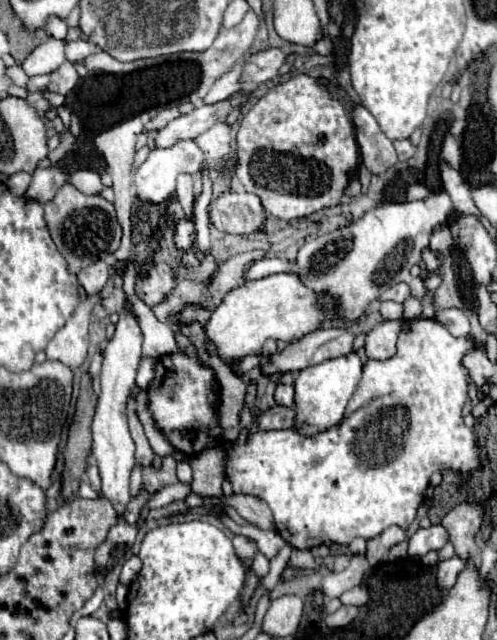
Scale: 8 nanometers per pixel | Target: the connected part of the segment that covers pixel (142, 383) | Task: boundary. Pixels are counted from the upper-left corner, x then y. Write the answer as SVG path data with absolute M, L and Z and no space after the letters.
M142 357L140 361L140 367L138 367L138 377L136 377L136 385L140 389L146 389L154 377L154 361L156 359L148 359L148 357Z

